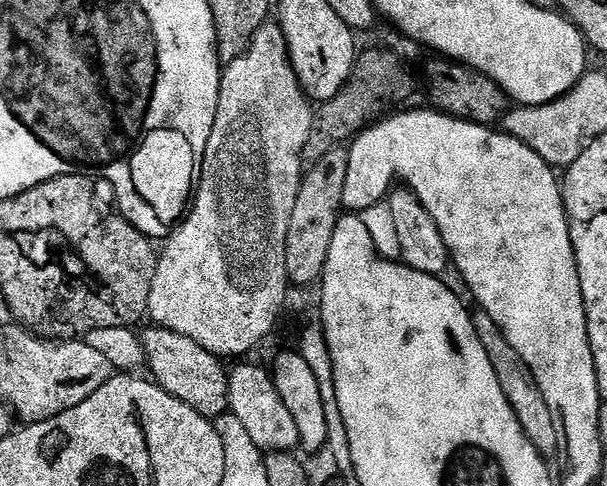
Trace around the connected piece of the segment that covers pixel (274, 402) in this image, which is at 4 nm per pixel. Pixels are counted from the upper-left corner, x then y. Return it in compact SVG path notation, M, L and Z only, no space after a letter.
M244 361L230 367L229 380L229 412L241 420L241 425L249 431L253 444L267 454L286 454L299 450L299 433L297 420L285 408L285 400L281 400L281 392L277 392L275 380L270 369L262 370L253 363Z

